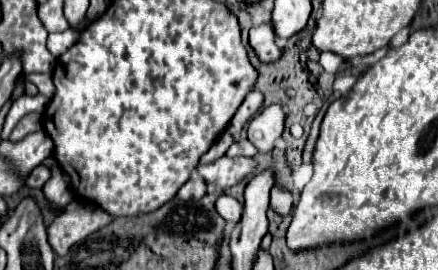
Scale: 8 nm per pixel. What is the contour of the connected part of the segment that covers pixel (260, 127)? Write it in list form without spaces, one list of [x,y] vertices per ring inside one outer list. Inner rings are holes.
[[[278,104],[262,108],[250,122],[248,122],[248,140],[260,150],[270,152],[274,142],[282,136],[284,130],[284,114]]]

